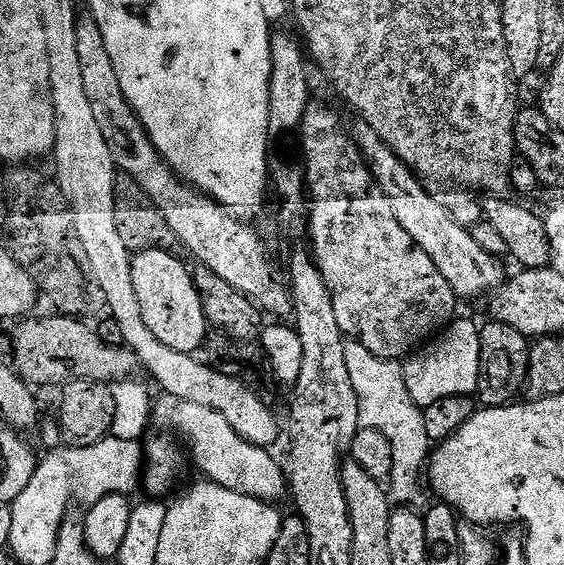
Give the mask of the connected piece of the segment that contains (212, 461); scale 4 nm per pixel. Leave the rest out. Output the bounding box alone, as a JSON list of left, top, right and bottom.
[154,393,288,501]

